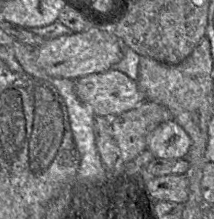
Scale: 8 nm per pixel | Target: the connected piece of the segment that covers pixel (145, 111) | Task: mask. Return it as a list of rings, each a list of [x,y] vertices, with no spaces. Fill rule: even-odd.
[[[145,100],[137,107],[110,119],[122,163],[125,164],[147,149],[150,132],[161,123],[171,120],[172,116],[165,106]]]

